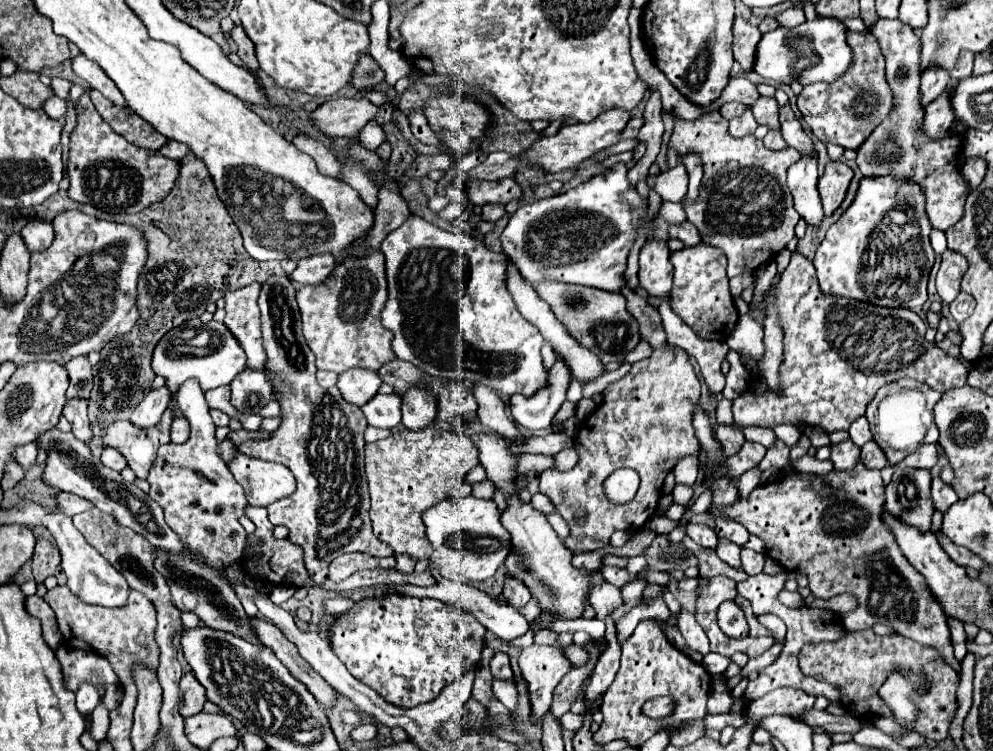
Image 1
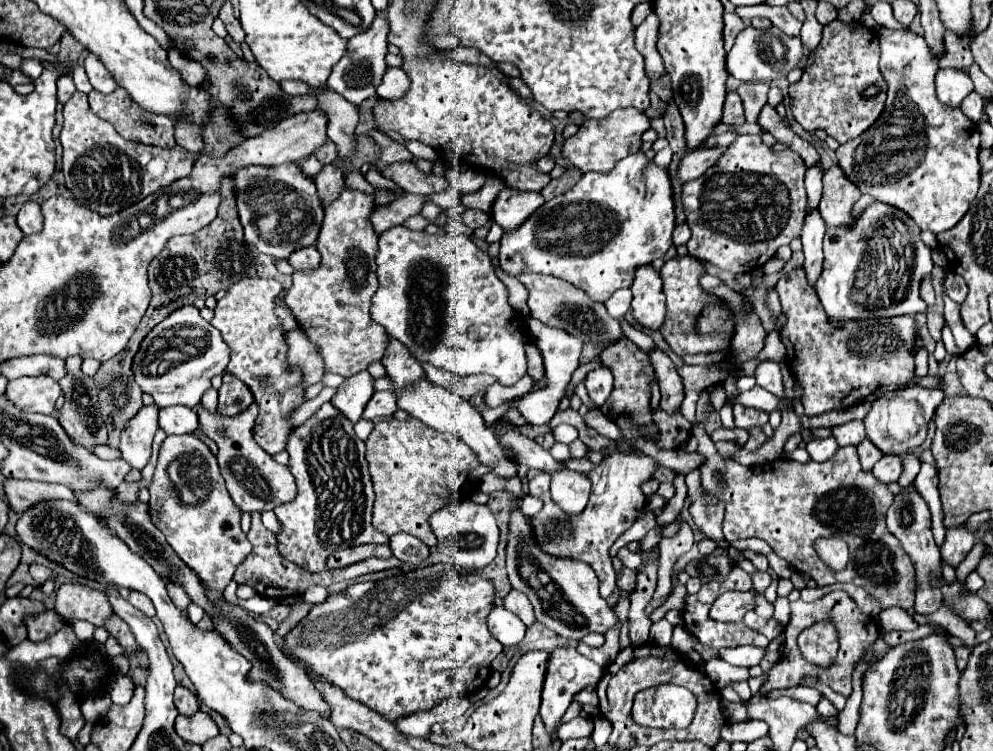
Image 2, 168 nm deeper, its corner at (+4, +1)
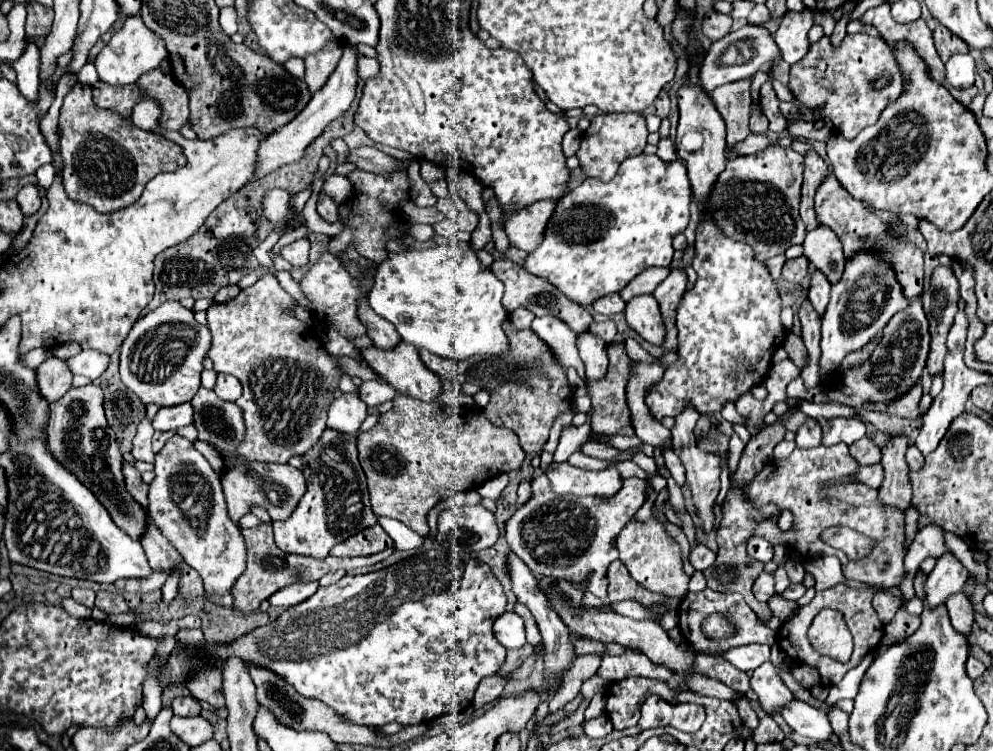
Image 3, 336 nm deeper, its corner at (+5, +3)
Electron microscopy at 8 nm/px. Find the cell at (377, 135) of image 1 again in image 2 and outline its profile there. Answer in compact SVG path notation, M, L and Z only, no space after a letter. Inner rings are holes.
M349 173L345 177L345 183L351 187L351 191L363 191L363 193L369 193L369 195L375 193L375 187L369 185L361 173Z

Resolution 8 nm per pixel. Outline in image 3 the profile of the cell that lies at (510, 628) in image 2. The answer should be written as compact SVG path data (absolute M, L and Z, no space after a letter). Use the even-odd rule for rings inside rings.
M506 611L496 619L494 635L506 649L520 649L526 643L524 621L514 611Z

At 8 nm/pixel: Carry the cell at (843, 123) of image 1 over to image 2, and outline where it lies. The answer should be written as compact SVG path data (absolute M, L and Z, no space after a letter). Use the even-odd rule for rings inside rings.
M831 21L815 49L815 59L803 77L789 85L791 113L805 131L825 129L839 143L847 143L867 131L885 107L887 81L879 71L879 39L861 23Z

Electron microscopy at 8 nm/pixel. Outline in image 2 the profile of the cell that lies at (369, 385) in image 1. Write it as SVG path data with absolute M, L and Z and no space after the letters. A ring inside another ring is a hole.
M364 370L353 377L349 377L331 399L333 407L337 407L351 423L357 423L363 415L367 401L373 395L373 377Z

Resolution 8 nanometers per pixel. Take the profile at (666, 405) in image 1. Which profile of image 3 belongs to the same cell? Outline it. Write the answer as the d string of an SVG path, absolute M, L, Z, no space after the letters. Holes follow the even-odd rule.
M538 475L532 479L532 491L534 497L530 499L530 503L516 509L516 513L506 523L506 539L510 549L530 567L532 573L540 573L546 577L562 577L568 581L582 581L590 577L588 591L600 599L606 599L606 571L608 565L618 559L610 541L618 537L620 529L644 505L644 481L638 477L624 479L620 491L612 497L560 501L560 497L550 491L546 475Z

